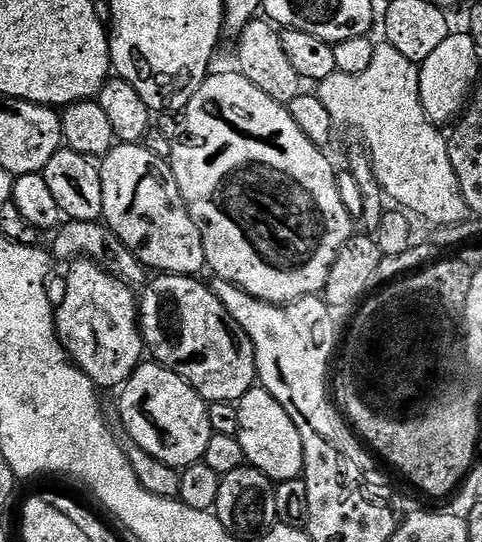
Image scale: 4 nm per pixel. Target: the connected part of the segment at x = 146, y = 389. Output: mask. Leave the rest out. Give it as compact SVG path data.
M143 363L126 384L121 386L118 395L118 417L126 428L125 436L139 445L145 453L152 455L152 459L160 459L160 463L168 463L168 467L179 471L201 462L211 435L208 403L190 384L180 379L180 375L157 363Z

